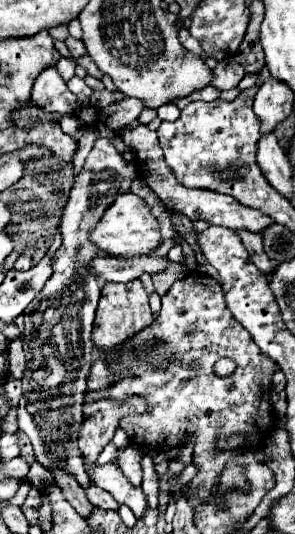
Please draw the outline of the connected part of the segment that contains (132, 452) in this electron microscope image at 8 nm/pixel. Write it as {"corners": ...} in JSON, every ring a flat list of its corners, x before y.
{"corners":[[128,445,122,449,120,457,116,459,116,465,122,469,122,473,128,477,132,485,142,483,142,467,140,467,140,449,136,445]]}

